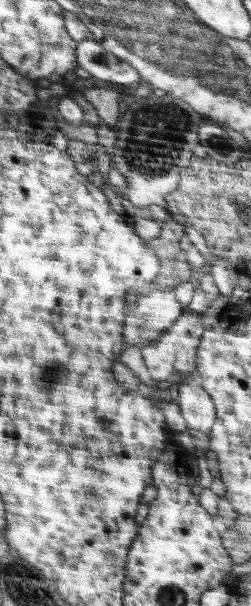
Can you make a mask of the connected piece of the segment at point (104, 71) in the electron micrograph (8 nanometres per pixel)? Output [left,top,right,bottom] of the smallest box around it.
[77,34,141,85]

